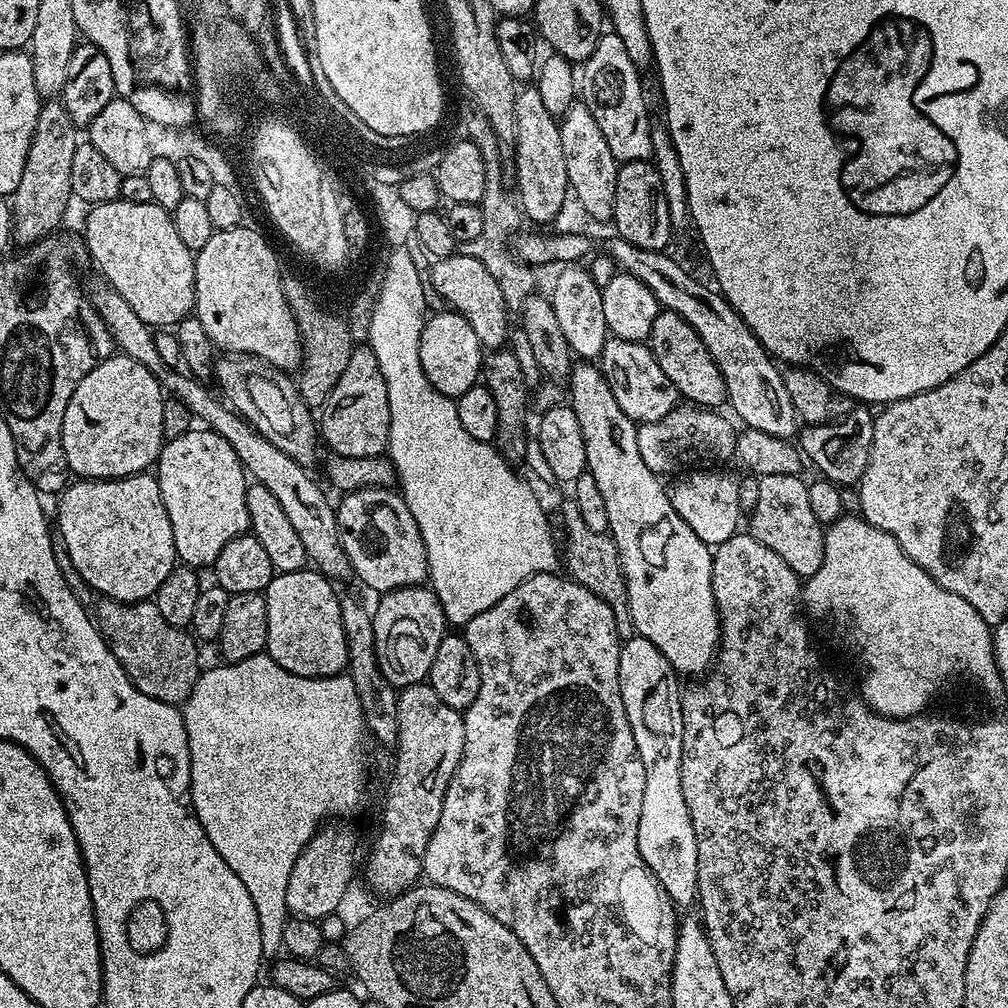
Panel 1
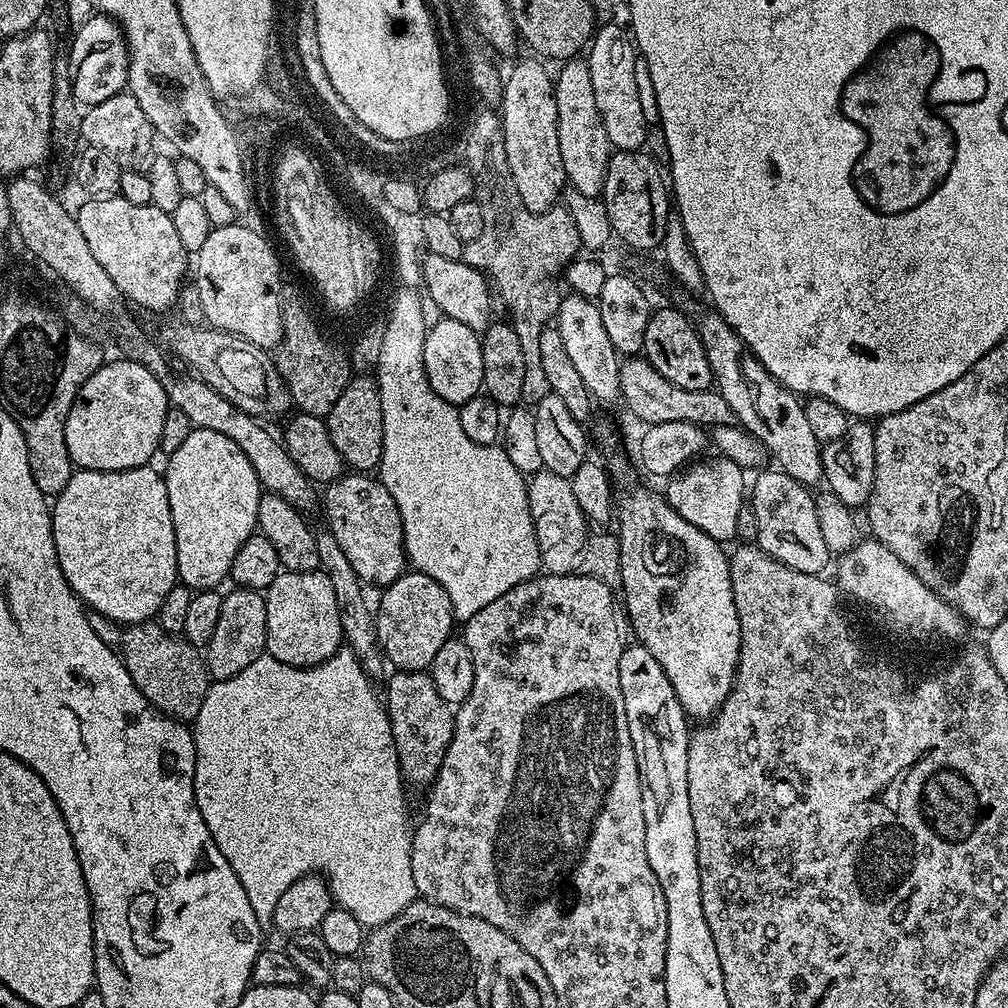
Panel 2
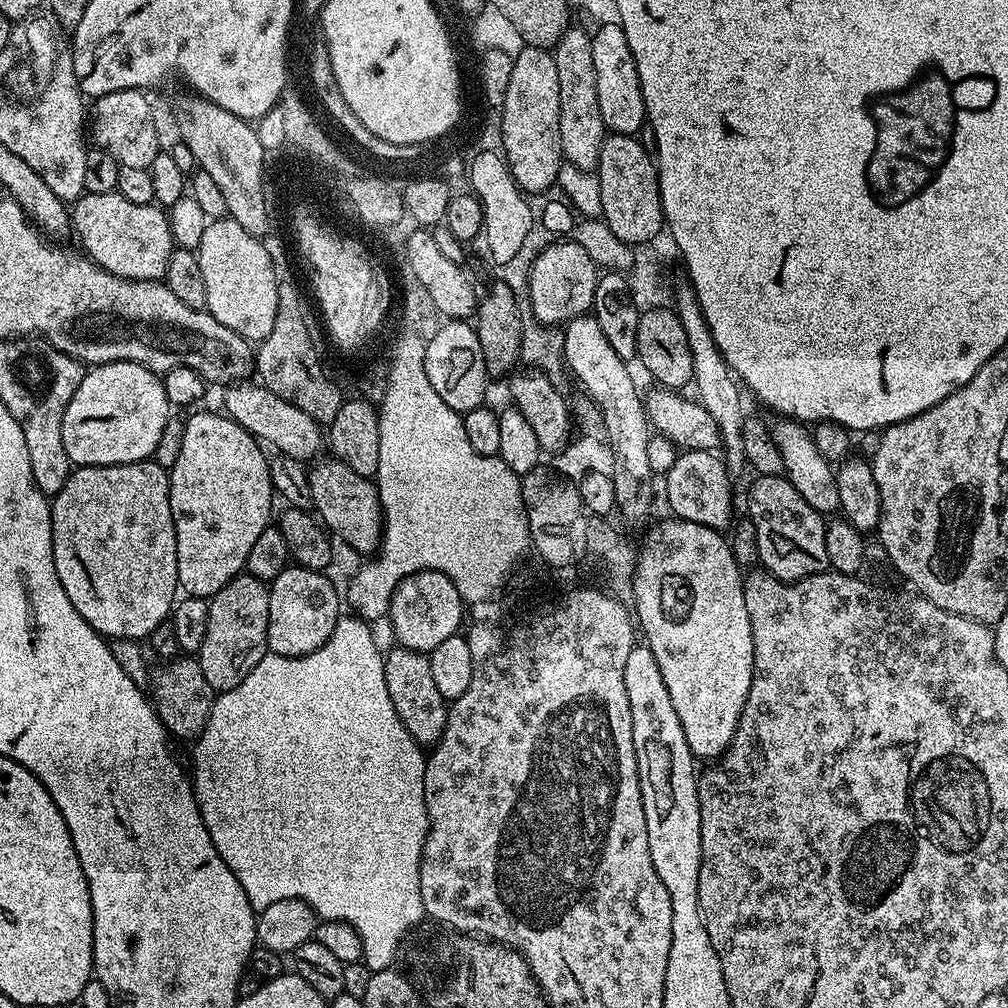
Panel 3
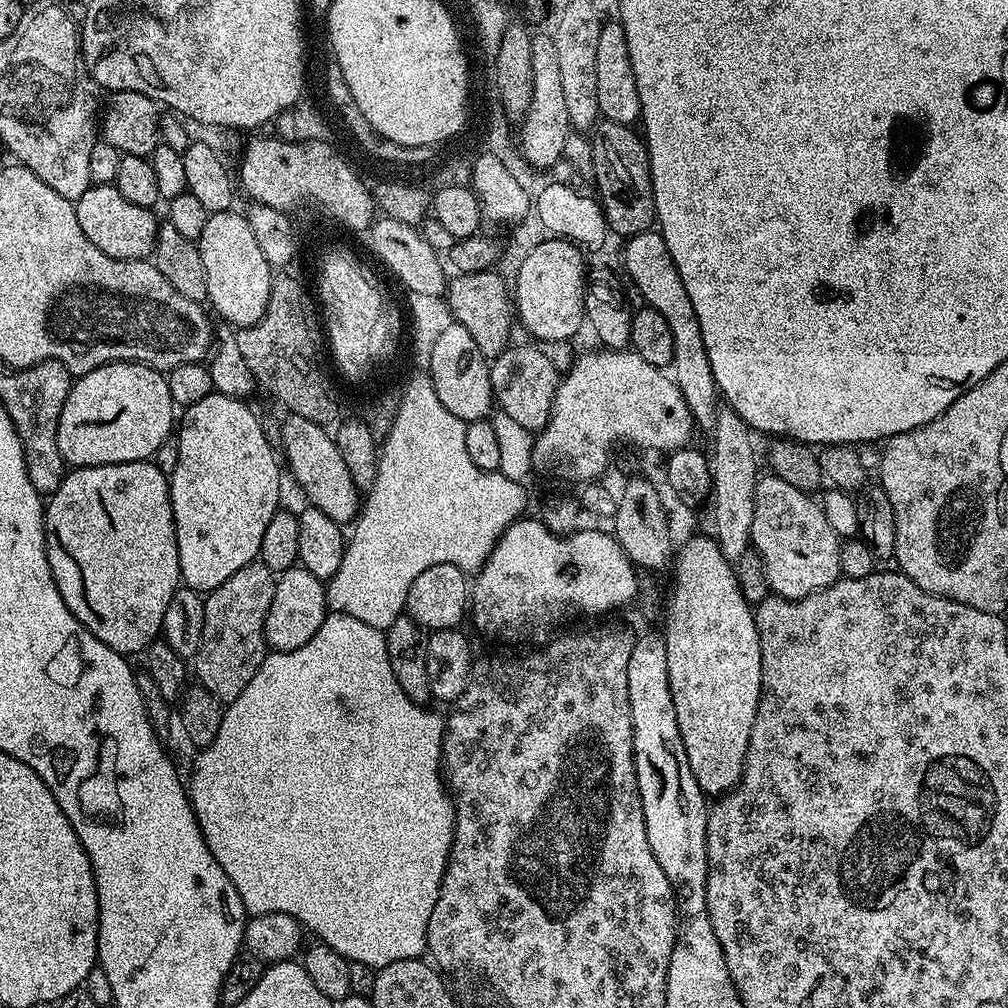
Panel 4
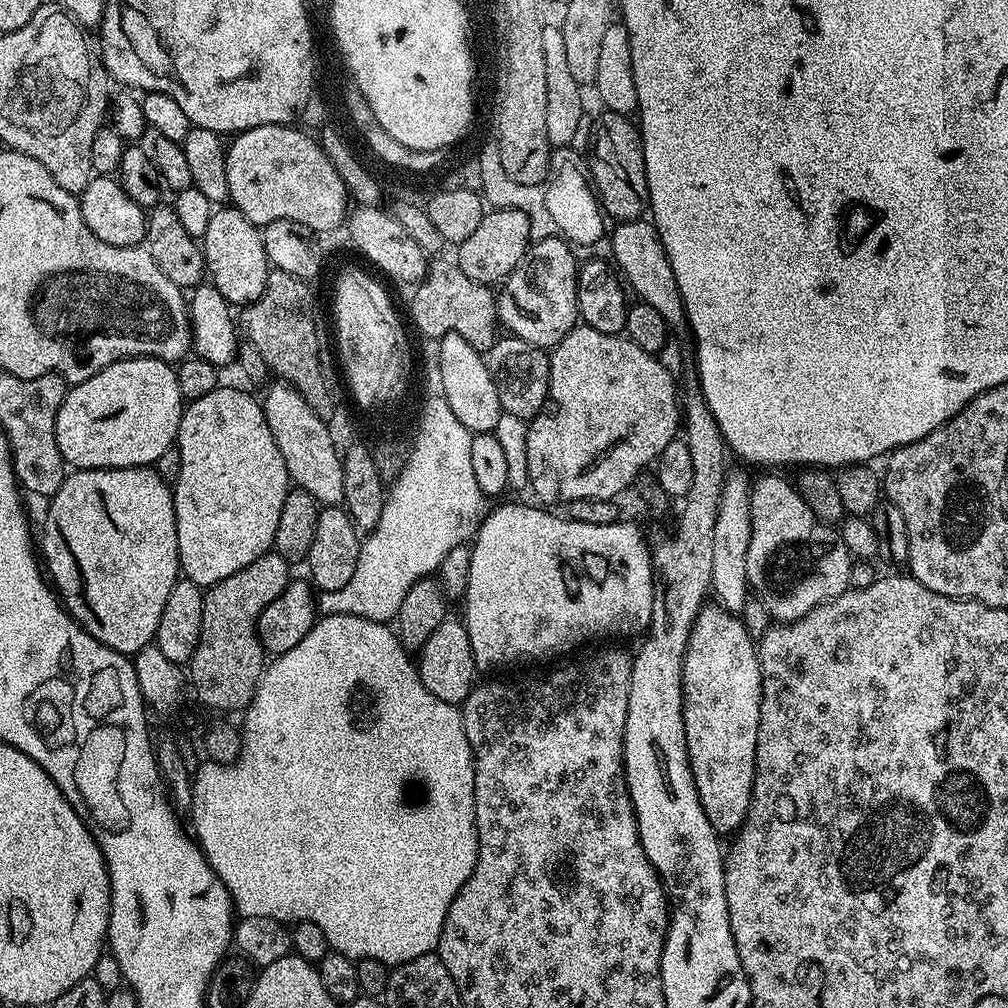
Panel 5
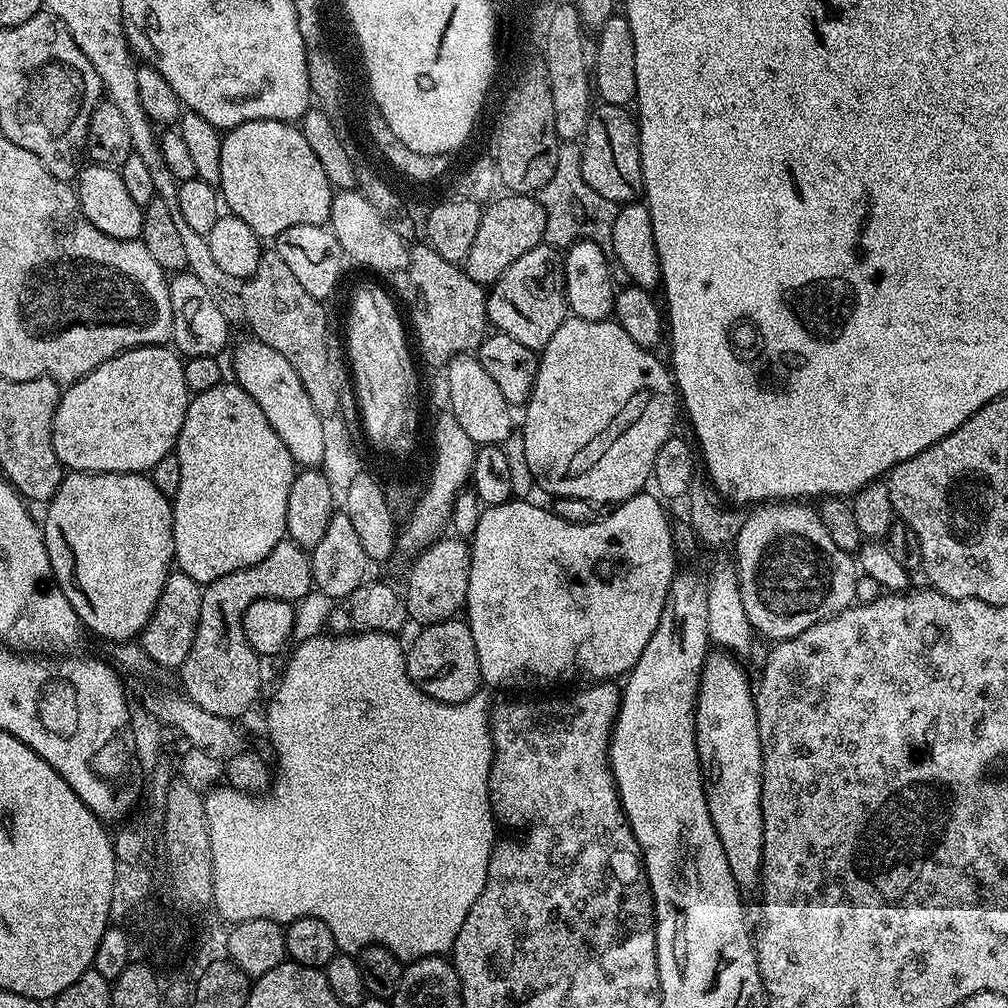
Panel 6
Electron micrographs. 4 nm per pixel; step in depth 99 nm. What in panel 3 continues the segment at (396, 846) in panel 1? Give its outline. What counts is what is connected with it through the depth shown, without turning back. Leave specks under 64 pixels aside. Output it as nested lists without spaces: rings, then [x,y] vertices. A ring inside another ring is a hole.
[[[401,646],[393,647],[384,652],[386,690],[390,690],[390,702],[394,702],[394,710],[398,710],[402,726],[410,730],[413,738],[421,746],[434,746],[444,733],[449,701],[444,700],[442,694],[438,694],[438,686],[434,686],[434,673],[430,671],[430,662],[425,653]]]

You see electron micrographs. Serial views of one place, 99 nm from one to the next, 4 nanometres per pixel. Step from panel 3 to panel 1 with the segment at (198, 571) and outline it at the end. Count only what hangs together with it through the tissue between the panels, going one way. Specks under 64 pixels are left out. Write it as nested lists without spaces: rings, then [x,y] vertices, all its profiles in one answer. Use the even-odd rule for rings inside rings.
[[[193,430],[167,441],[160,449],[160,459],[154,465],[154,475],[158,490],[162,490],[166,514],[170,514],[176,559],[181,565],[193,570],[201,570],[200,568],[206,567],[207,564],[208,567],[215,565],[218,554],[222,554],[222,546],[226,546],[230,538],[243,536],[249,531],[246,490],[250,480],[240,464],[238,454],[234,454],[234,446],[230,446],[230,442],[226,442],[226,438],[216,432]]]

